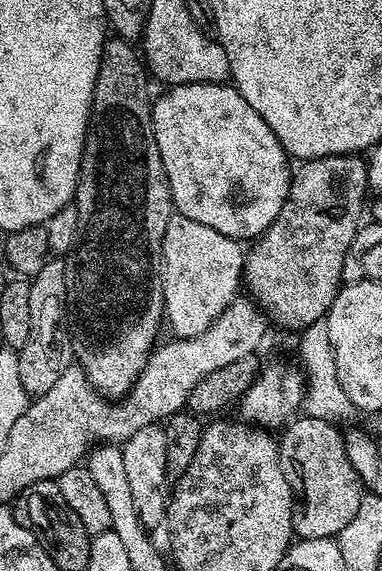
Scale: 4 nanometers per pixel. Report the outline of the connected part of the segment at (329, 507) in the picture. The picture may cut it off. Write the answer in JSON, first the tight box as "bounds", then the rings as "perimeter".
{"bounds":[278,415,365,540],"perimeter":[[[299,415],[293,421],[282,430],[283,437],[278,438],[278,443],[279,462],[285,479],[292,490],[301,494],[291,516],[294,536],[302,540],[338,538],[339,532],[352,522],[361,505],[365,494],[363,483],[346,454],[344,434],[339,434],[332,422],[306,415]]]}

